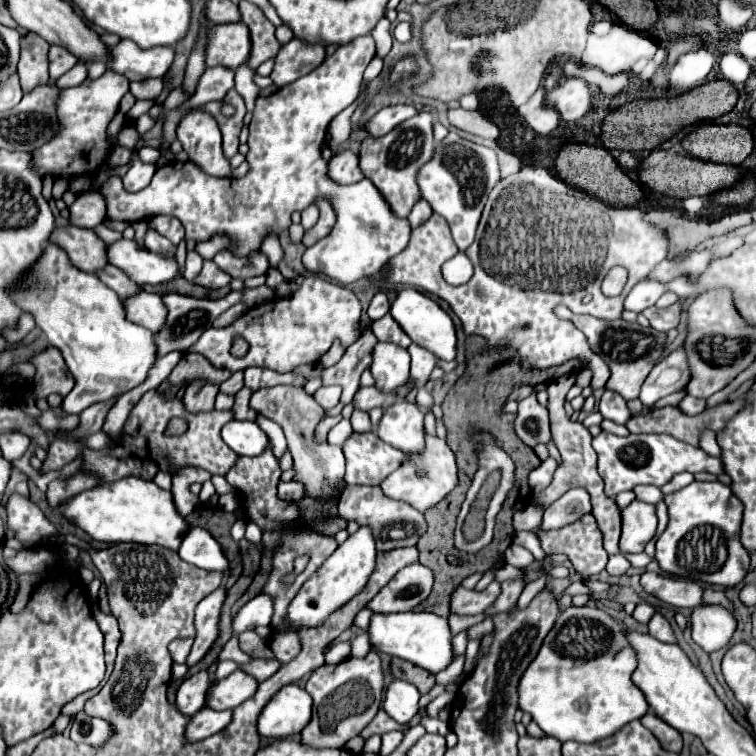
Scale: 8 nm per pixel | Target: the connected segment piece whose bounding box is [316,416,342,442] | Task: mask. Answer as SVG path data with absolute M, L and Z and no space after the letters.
M334 416L334 418L330 418L330 420L322 420L322 422L318 424L318 428L316 428L316 440L318 440L318 442L326 442L326 436L328 436L328 432L330 432L330 428L336 426L340 420L342 420L342 416Z

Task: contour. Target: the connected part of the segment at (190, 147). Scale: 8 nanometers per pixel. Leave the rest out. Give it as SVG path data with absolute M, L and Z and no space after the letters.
M190 112L178 126L178 140L188 158L210 176L232 176L230 162L224 158L220 128L206 112Z

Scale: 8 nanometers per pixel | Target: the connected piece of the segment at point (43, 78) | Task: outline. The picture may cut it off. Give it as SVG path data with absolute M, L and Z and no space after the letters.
M28 34L22 38L22 52L18 60L18 76L24 92L36 86L48 84L48 44L38 34Z

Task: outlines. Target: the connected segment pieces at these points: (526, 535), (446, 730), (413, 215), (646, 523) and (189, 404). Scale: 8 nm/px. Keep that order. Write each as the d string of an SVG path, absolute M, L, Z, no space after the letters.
M519 531L514 534L514 542L528 548L532 553L535 560L542 561L546 556L545 553L541 553L540 543L537 542L537 536L531 531Z
M422 710L422 726L426 728L426 732L432 732L432 734L450 734L450 726L446 722L442 722L440 718L428 718L426 712Z
M418 200L408 214L408 222L412 228L416 228L416 226L424 224L432 214L434 214L434 210L430 208L430 204L426 204L426 200Z
M634 500L622 510L622 538L620 552L644 552L646 542L656 534L658 518L654 504Z
M192 382L186 392L184 392L184 408L188 412L208 412L214 410L214 398L218 394L216 384L202 384L202 382Z

